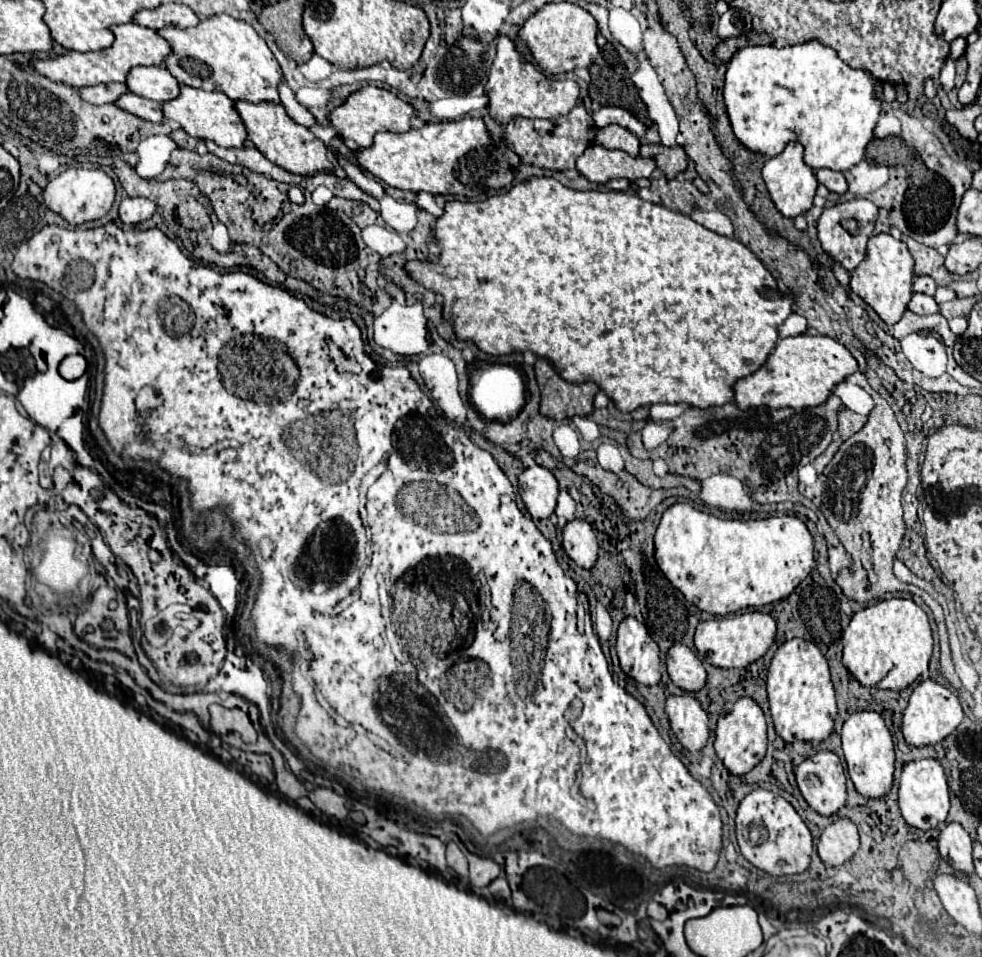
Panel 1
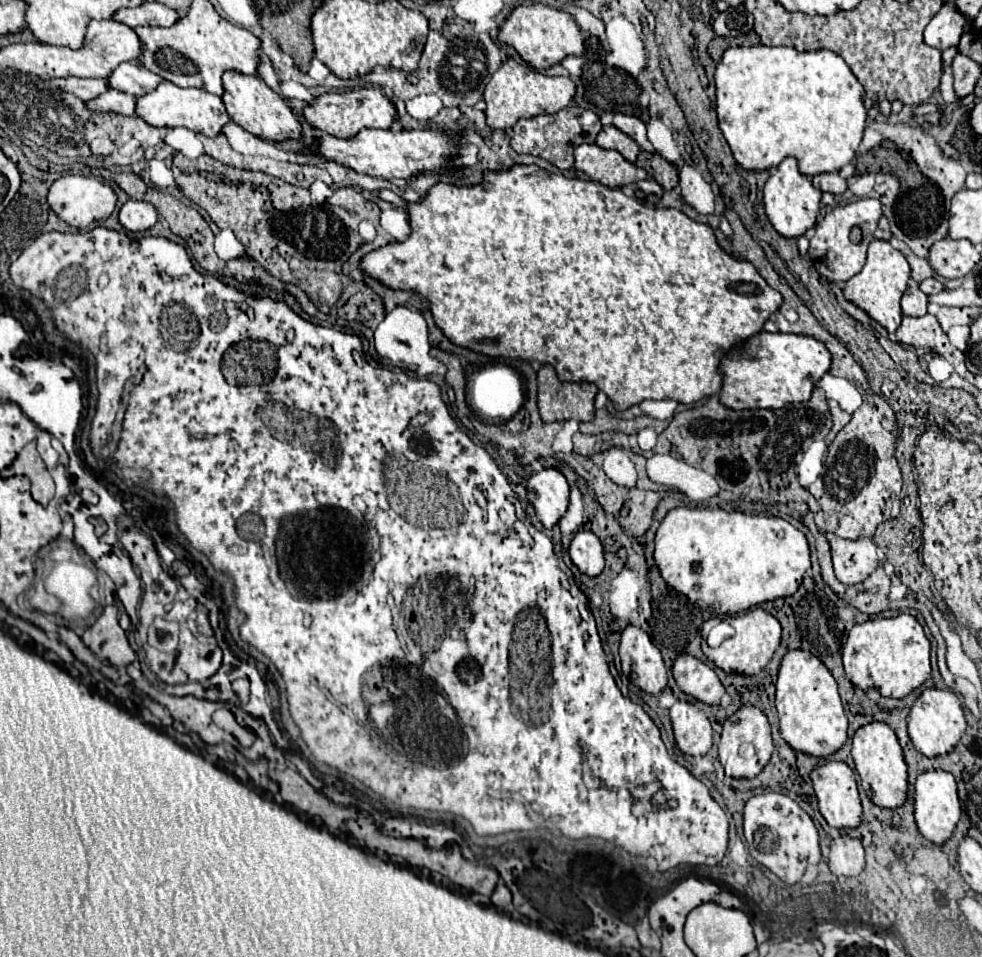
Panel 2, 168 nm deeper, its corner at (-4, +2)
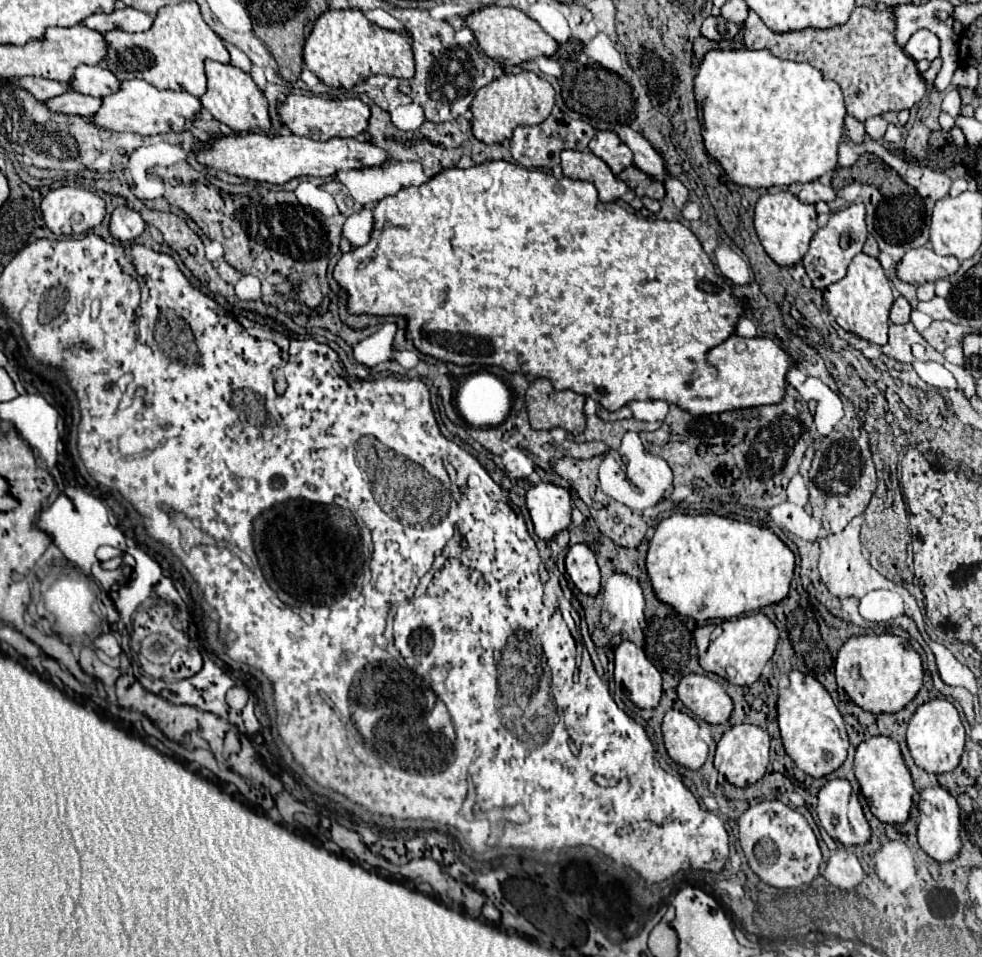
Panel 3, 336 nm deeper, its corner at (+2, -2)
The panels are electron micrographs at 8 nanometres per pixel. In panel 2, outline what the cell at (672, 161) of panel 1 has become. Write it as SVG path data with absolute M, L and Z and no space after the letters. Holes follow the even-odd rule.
M641 151L637 161L635 161L637 167L645 169L649 177L653 177L663 189L673 189L677 187L679 183L679 175L677 175L677 169L675 165L667 163L661 155L653 155L653 153L647 153L647 151Z

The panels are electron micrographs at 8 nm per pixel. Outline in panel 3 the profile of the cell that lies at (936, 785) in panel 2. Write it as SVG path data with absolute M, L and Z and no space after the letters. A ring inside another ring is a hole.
M941 785L927 787L919 793L917 807L919 807L917 839L919 839L921 849L939 863L953 859L961 849L961 839L959 839L959 825L961 823L959 823L959 807L957 807L955 797L947 789L943 789Z

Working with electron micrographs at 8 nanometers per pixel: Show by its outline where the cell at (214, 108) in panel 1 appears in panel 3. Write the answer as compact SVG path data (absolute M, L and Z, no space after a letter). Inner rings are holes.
M131 79L123 81L123 87L115 95L103 97L103 107L99 109L99 115L95 115L91 121L99 127L107 127L113 131L135 131L139 135L159 135L167 131L183 133L187 131L187 125L197 119L199 111L199 97L187 91L157 91L147 81Z

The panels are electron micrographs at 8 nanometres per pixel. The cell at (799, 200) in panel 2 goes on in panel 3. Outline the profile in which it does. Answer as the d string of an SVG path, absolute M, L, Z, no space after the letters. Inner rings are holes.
M781 189L777 193L759 197L755 205L755 229L765 251L777 265L791 267L803 259L803 255L809 249L809 241L813 233L817 231L815 217L817 217L815 205L801 203L789 189Z

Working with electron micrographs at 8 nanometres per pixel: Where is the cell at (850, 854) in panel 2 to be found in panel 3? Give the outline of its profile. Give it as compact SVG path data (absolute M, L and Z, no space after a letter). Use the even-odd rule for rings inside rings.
M841 847L831 853L825 865L825 879L839 889L853 889L863 879L863 869L853 851Z

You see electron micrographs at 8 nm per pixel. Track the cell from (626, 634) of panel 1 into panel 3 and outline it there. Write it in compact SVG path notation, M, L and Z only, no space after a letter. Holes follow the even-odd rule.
M621 641L615 649L615 683L621 683L629 691L629 699L641 707L651 709L657 707L661 699L661 673L651 665L651 661L645 657L645 651L637 647L633 641Z

